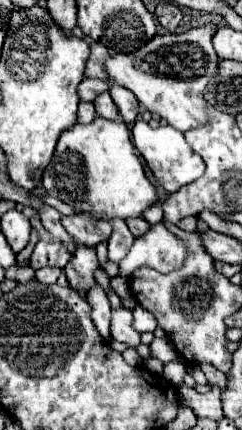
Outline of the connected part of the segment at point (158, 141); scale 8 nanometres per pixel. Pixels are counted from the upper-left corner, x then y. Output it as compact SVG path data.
M136 120L132 128L132 140L138 152L144 156L148 168L156 176L156 180L172 194L178 192L182 186L190 184L192 180L198 180L204 174L204 160L188 146L184 140L184 134L178 132L176 128L170 128L168 124L162 124L158 128L152 128L144 120Z

